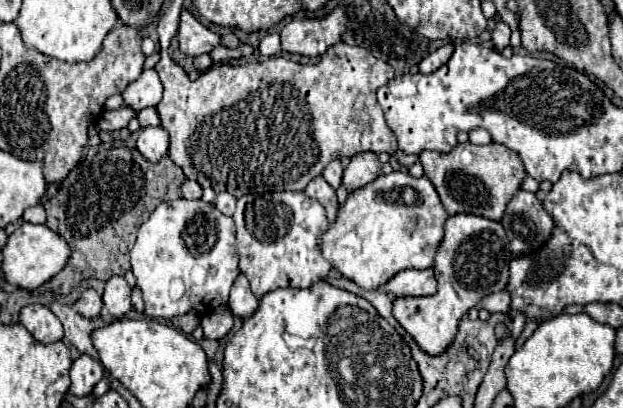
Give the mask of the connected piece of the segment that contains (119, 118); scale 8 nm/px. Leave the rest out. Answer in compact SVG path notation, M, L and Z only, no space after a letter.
M122 106L118 110L106 110L102 112L100 120L98 120L98 128L104 132L114 132L120 128L126 128L126 124L136 116L136 112L130 112L130 108Z

